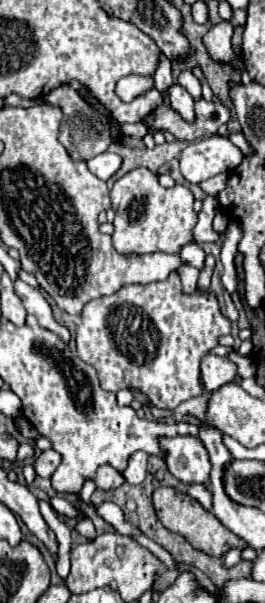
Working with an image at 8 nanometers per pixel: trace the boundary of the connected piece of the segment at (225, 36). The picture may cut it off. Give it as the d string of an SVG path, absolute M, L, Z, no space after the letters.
M221 21L219 25L211 27L211 31L205 35L205 45L213 59L223 61L223 63L231 61L239 71L239 69L243 69L243 65L231 49L231 35L233 35L233 25L229 21Z

